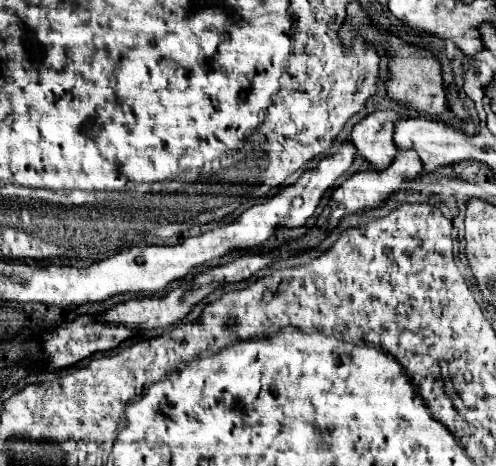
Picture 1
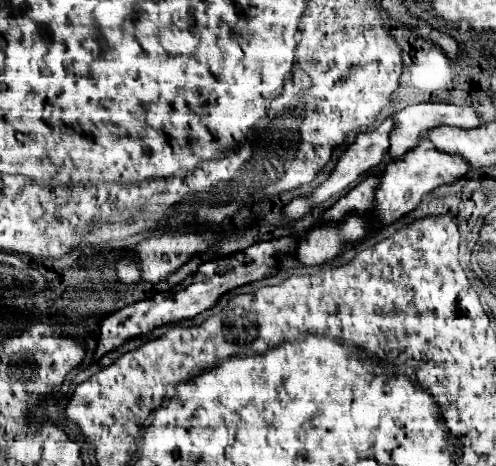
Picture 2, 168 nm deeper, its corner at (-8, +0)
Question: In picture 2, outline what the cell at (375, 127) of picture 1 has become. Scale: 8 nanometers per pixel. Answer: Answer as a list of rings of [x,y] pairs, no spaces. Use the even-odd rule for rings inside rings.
[[[416,104],[406,106],[404,110],[396,112],[392,116],[394,128],[390,132],[390,158],[400,160],[410,152],[416,142],[420,140],[420,134],[430,130],[438,124],[458,126],[458,128],[476,128],[480,124],[478,114],[474,108],[466,106],[450,106],[450,104]]]

